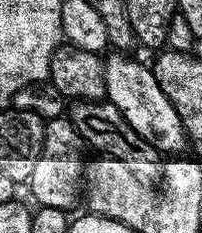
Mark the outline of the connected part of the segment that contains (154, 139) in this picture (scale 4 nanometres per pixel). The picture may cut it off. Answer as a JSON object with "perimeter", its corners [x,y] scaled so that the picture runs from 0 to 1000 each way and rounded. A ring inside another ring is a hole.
{"perimeter":[[[554,227],[515,253],[515,399],[530,438],[559,442],[584,468],[584,485],[604,485],[604,502],[624,502],[624,519],[663,554],[663,571],[698,579],[743,627],[772,635],[777,652],[906,652],[891,644],[921,631],[921,584],[911,575],[911,541],[861,468],[861,451],[832,429],[822,399],[802,399],[802,382],[762,330],[748,283],[728,266],[718,275],[688,270],[673,253],[634,249],[653,245],[619,245],[594,227]]]}

